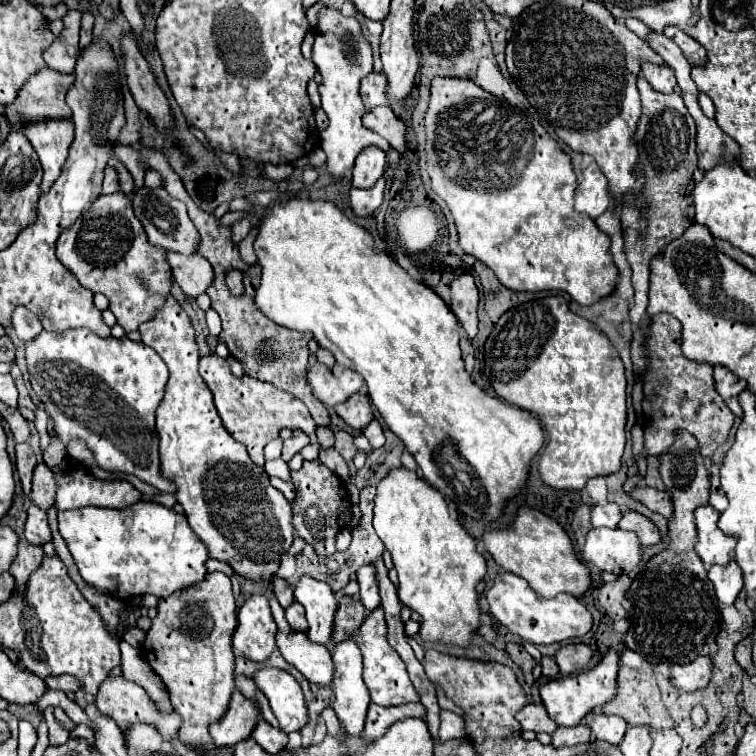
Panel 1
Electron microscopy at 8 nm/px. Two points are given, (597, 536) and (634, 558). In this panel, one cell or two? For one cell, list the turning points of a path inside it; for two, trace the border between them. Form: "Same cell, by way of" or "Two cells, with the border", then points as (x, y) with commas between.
Same cell, by way of (614, 549)

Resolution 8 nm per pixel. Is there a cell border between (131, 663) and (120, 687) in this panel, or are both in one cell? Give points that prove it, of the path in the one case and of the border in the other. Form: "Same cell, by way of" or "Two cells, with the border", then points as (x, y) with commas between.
Two cells, with the border (122, 676), (126, 680), (141, 686), (146, 691), (146, 694), (149, 694), (150, 700), (161, 713), (172, 713), (174, 711)

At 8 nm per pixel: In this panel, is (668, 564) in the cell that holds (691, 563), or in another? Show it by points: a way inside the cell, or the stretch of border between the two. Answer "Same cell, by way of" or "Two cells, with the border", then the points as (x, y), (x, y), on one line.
Same cell, by way of (679, 567)

